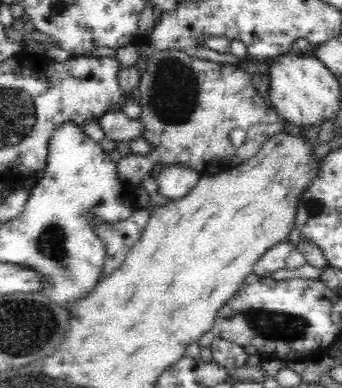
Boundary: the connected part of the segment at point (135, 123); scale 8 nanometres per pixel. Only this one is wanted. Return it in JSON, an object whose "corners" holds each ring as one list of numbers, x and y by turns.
{"corners":[[107,112,98,119,98,124,111,141,131,141,144,137,144,127,140,118,131,119,123,112]]}

